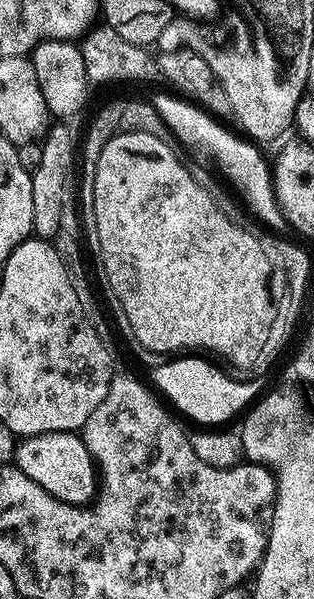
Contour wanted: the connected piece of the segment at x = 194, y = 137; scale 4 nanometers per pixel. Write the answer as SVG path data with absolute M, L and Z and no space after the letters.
M158 95L152 99L152 104L163 119L173 138L188 147L204 149L209 153L221 175L240 193L247 207L256 215L257 219L269 227L270 230L284 235L290 226L276 203L275 185L272 184L271 166L268 165L260 153L257 144L232 135L221 122L215 120L207 110L186 100L170 95Z

